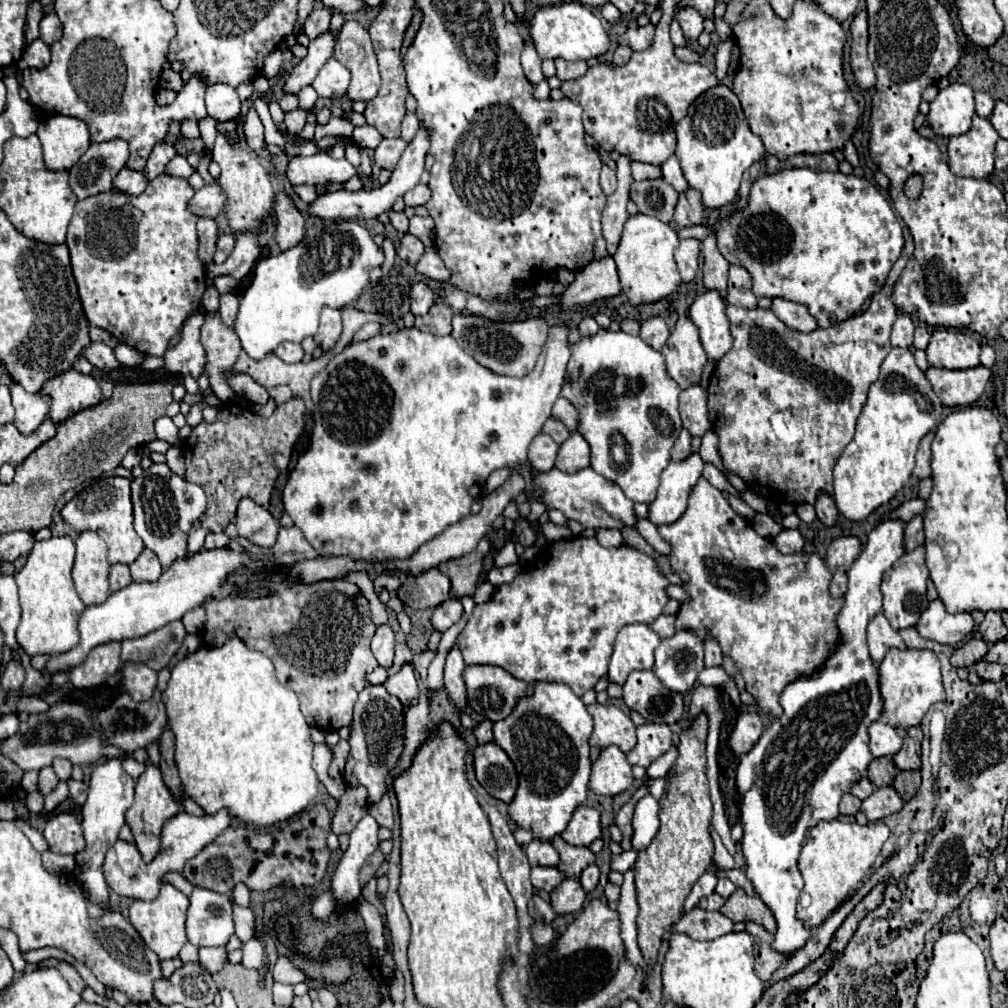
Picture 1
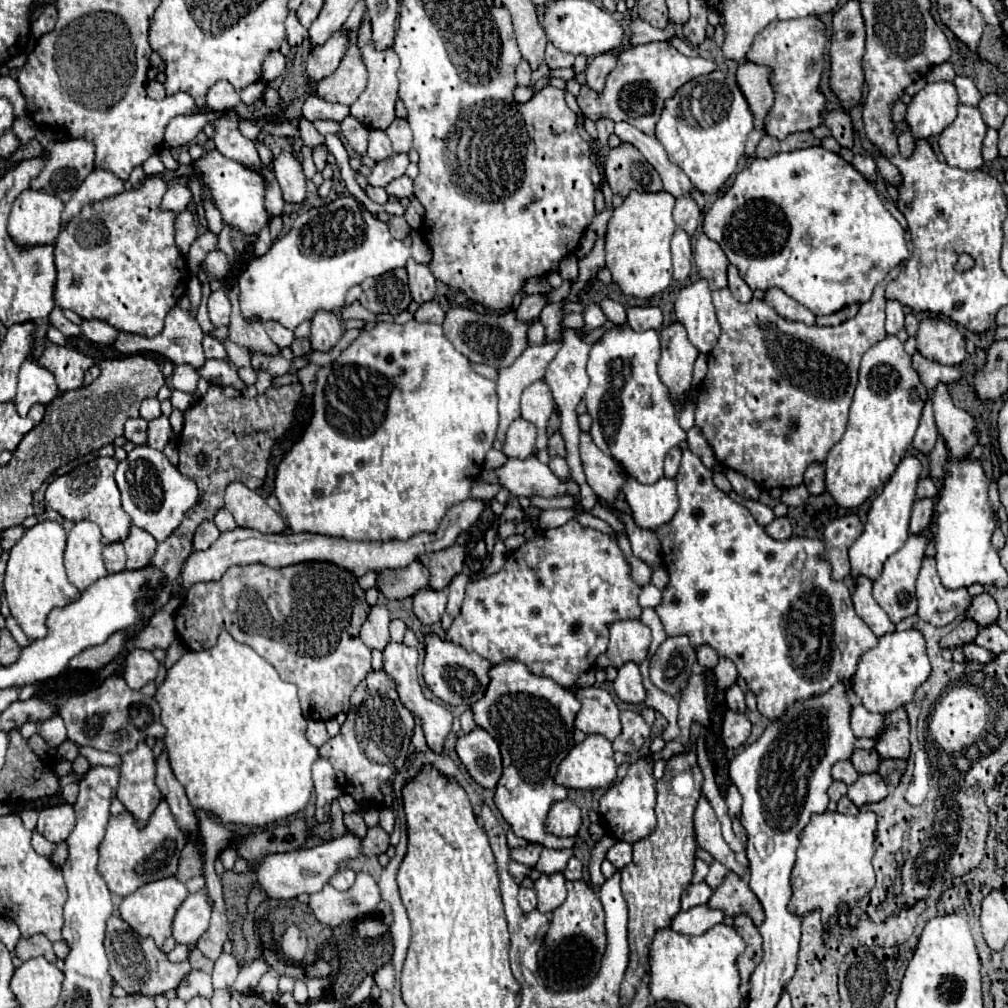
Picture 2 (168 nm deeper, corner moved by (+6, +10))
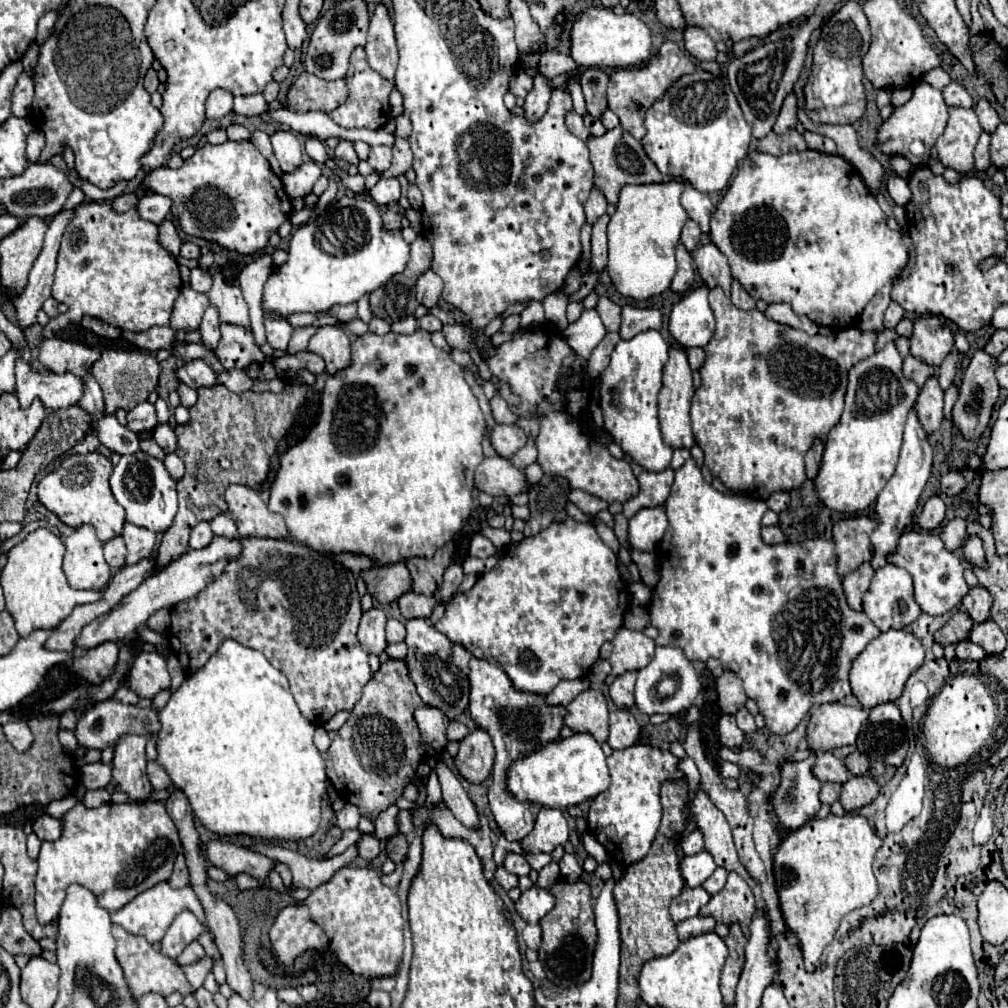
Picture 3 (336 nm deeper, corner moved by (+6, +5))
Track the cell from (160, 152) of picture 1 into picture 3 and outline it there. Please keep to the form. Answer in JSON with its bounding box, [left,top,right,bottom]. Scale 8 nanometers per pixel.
[110,192,138,212]

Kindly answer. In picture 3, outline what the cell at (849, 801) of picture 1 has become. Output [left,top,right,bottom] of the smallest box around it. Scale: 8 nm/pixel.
[820,782,842,804]

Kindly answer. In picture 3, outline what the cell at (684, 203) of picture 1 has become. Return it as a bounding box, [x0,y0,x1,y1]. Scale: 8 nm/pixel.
[682,218,702,252]

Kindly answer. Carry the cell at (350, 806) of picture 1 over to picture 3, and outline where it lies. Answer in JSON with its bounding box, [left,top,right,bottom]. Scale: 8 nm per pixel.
[358,834,380,860]

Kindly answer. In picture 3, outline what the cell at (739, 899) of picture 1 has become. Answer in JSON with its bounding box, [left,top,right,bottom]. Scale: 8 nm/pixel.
[700,872,756,934]

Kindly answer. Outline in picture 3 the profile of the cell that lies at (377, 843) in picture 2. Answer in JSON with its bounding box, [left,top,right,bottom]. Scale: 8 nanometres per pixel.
[386,834,408,862]

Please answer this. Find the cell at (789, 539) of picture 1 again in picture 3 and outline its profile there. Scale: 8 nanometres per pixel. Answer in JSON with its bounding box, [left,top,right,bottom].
[762,526,786,544]

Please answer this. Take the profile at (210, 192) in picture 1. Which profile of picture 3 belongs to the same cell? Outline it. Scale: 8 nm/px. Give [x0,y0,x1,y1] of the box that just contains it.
[138,194,172,224]

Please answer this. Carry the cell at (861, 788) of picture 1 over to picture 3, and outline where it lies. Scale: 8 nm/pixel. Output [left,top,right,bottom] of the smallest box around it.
[814,752,848,784]

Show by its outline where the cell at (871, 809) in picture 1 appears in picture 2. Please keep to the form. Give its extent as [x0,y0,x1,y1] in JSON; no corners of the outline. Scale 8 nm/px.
[848,773,888,807]

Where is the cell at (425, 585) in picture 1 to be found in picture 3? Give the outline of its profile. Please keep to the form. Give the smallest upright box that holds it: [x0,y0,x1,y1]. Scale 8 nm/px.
[360,562,412,604]

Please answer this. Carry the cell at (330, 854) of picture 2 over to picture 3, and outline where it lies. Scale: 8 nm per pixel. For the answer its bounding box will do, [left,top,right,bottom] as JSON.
[206,842,274,886]

